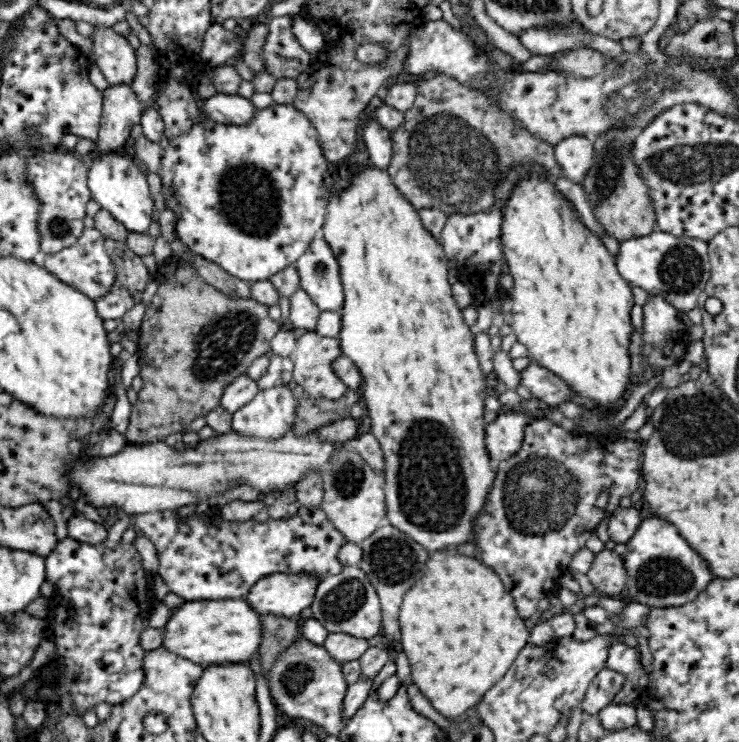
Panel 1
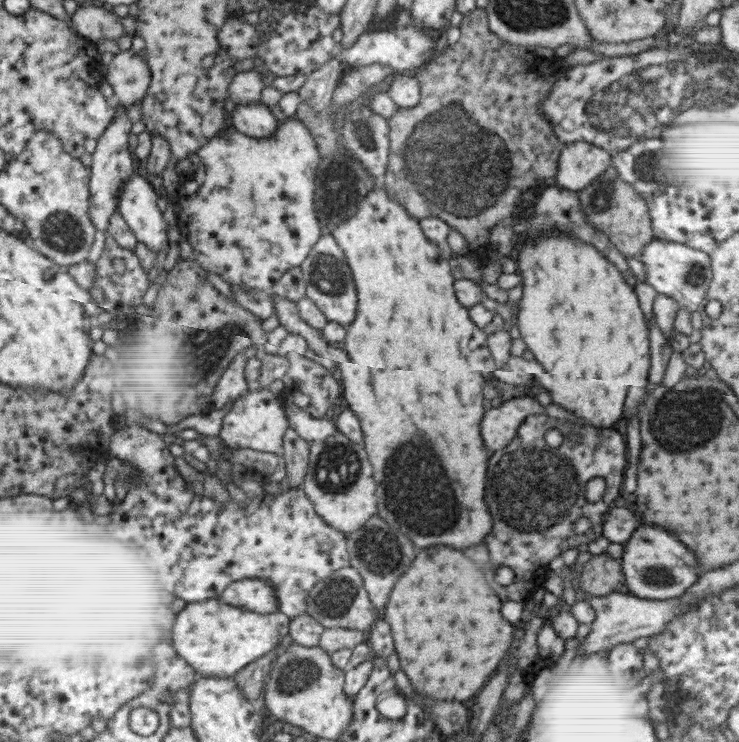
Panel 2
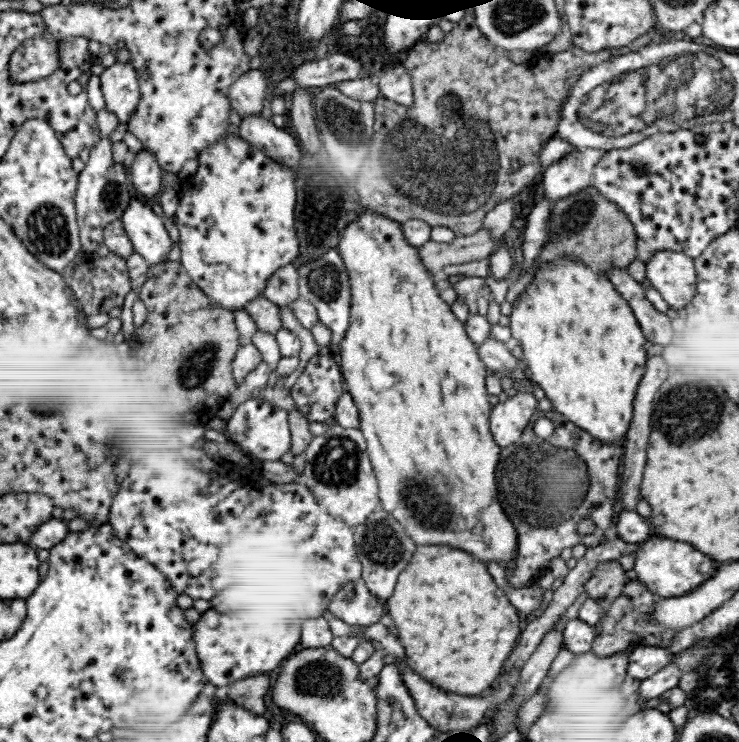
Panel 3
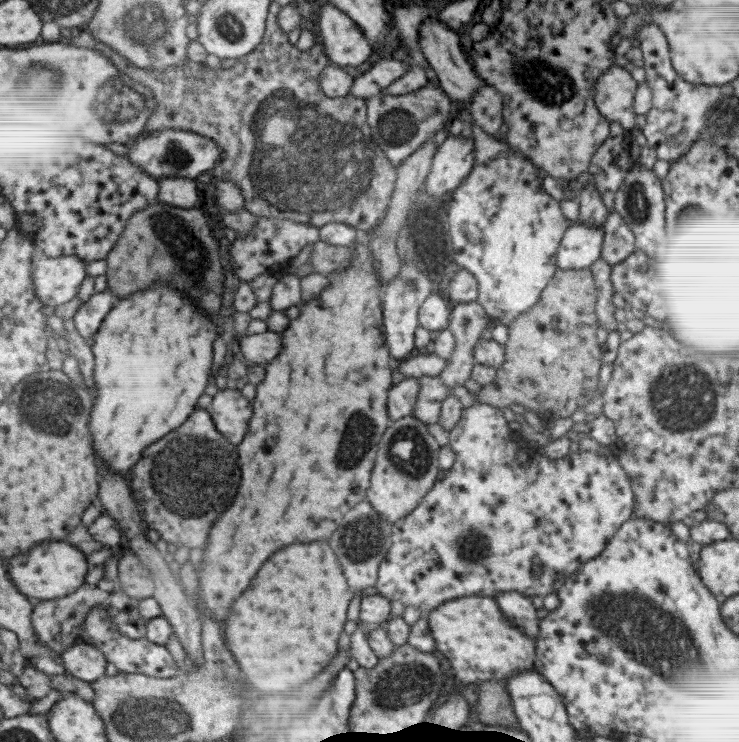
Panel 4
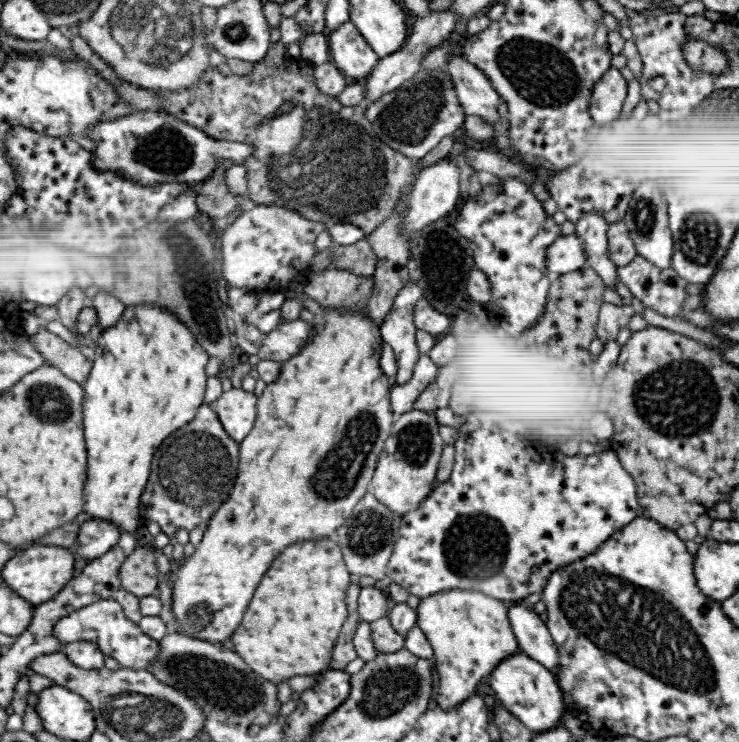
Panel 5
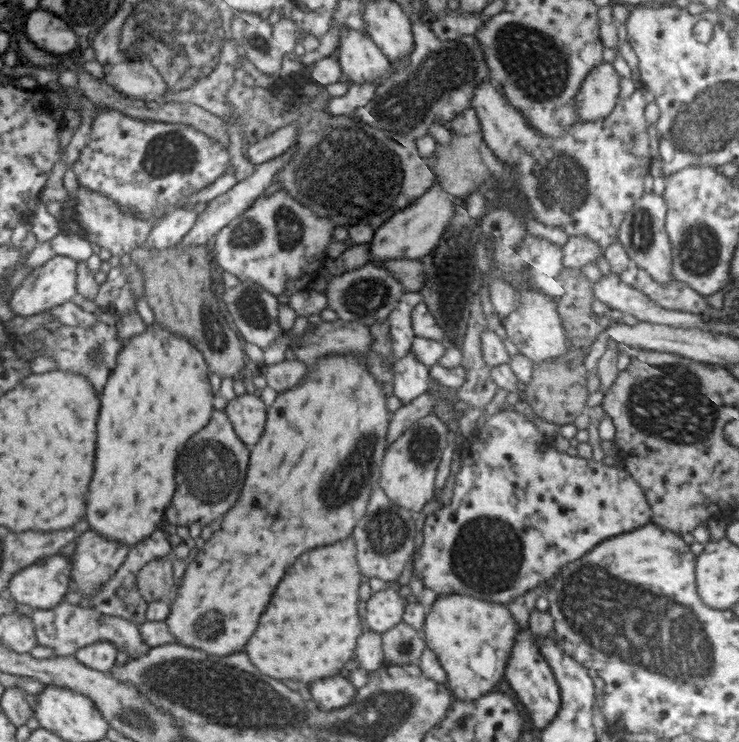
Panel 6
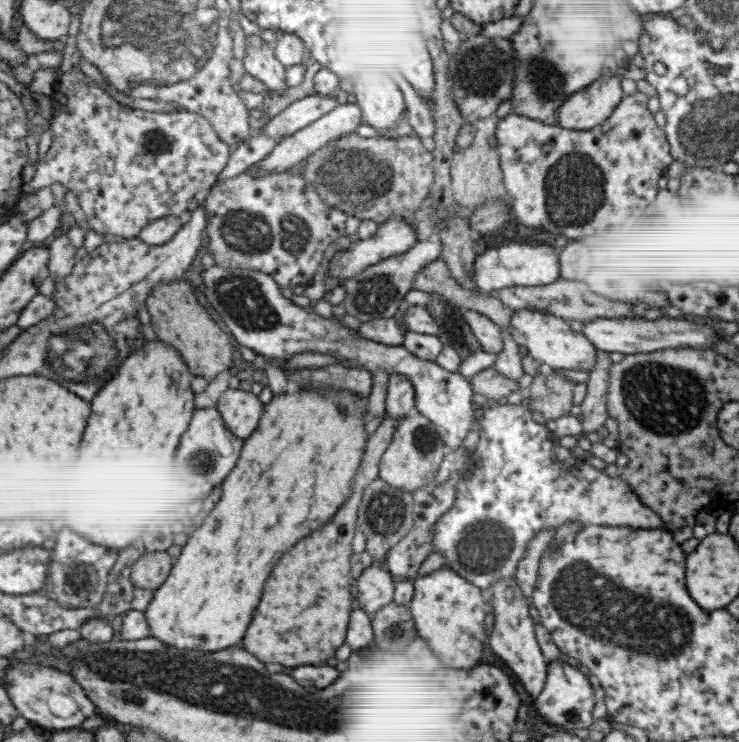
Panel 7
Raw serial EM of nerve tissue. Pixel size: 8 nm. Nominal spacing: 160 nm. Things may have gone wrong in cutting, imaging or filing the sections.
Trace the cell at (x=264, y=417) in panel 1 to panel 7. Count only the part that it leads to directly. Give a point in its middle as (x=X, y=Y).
(x=520, y=481)

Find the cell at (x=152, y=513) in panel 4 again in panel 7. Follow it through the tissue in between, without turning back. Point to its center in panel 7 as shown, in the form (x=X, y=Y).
(x=210, y=452)

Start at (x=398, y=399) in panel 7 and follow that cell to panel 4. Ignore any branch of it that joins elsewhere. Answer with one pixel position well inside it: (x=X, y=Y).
(x=405, y=294)

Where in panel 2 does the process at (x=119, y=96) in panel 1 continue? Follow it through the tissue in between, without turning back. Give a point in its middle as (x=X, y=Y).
(x=112, y=164)

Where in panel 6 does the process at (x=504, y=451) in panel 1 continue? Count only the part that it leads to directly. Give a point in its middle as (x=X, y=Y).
(x=249, y=414)

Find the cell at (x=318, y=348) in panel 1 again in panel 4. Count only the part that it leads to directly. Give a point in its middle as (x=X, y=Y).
(x=432, y=392)

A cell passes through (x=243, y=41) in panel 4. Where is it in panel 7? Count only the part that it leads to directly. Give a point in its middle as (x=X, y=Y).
(x=262, y=62)

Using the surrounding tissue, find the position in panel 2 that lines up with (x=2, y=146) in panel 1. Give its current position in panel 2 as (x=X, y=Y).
(x=10, y=147)

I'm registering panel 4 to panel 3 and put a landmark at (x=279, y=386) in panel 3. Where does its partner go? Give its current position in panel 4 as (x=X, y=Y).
(x=459, y=386)

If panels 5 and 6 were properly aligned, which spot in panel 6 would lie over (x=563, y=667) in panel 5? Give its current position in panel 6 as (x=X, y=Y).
(x=575, y=676)

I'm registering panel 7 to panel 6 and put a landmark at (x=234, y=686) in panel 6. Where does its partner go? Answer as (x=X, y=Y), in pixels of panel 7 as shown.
(x=227, y=678)

